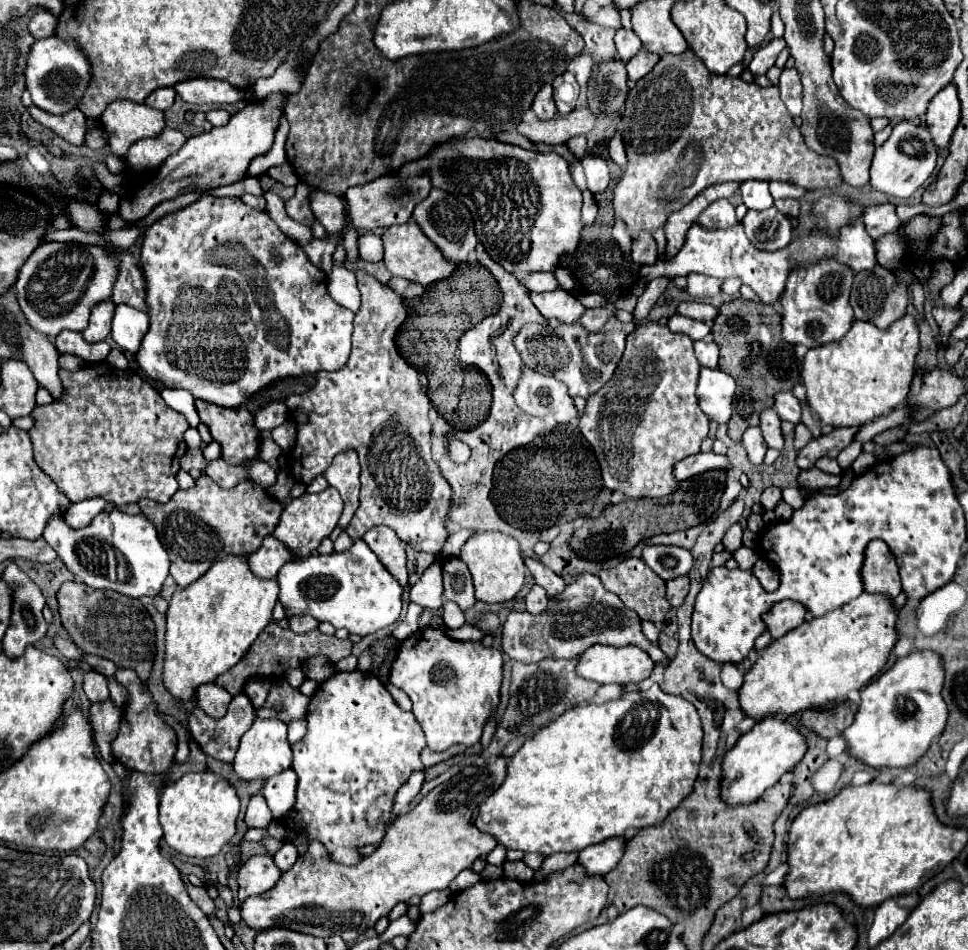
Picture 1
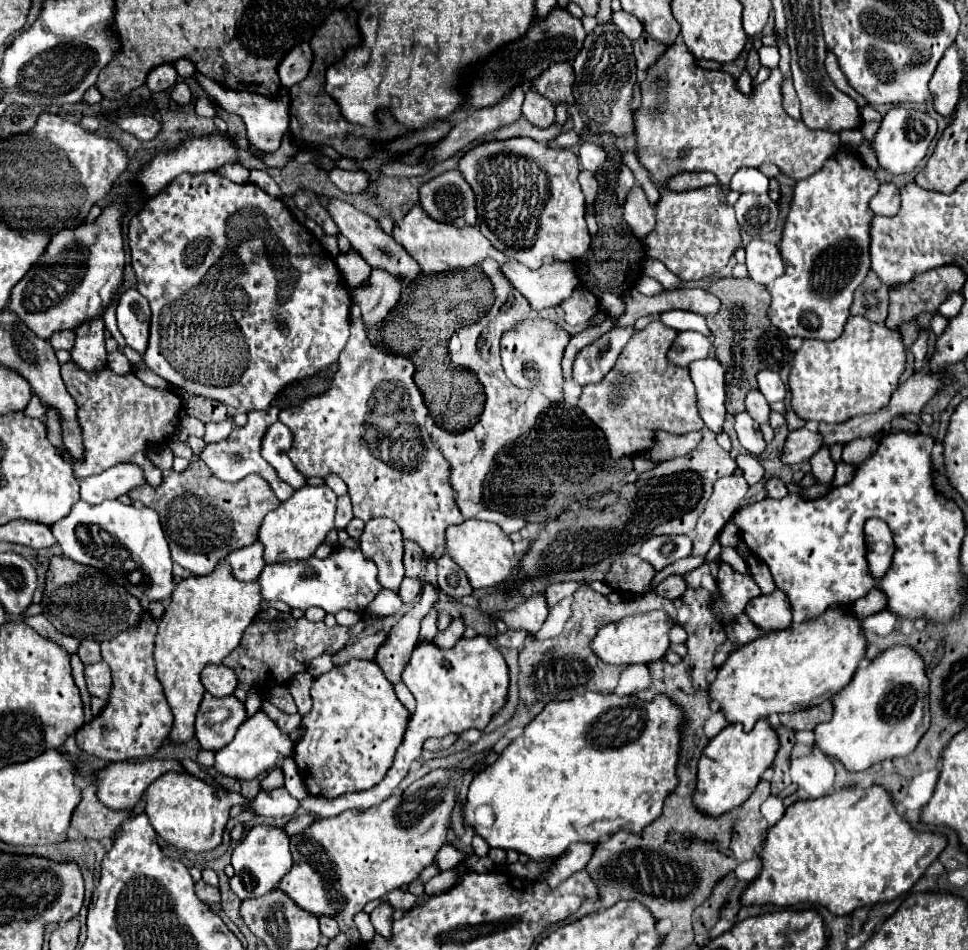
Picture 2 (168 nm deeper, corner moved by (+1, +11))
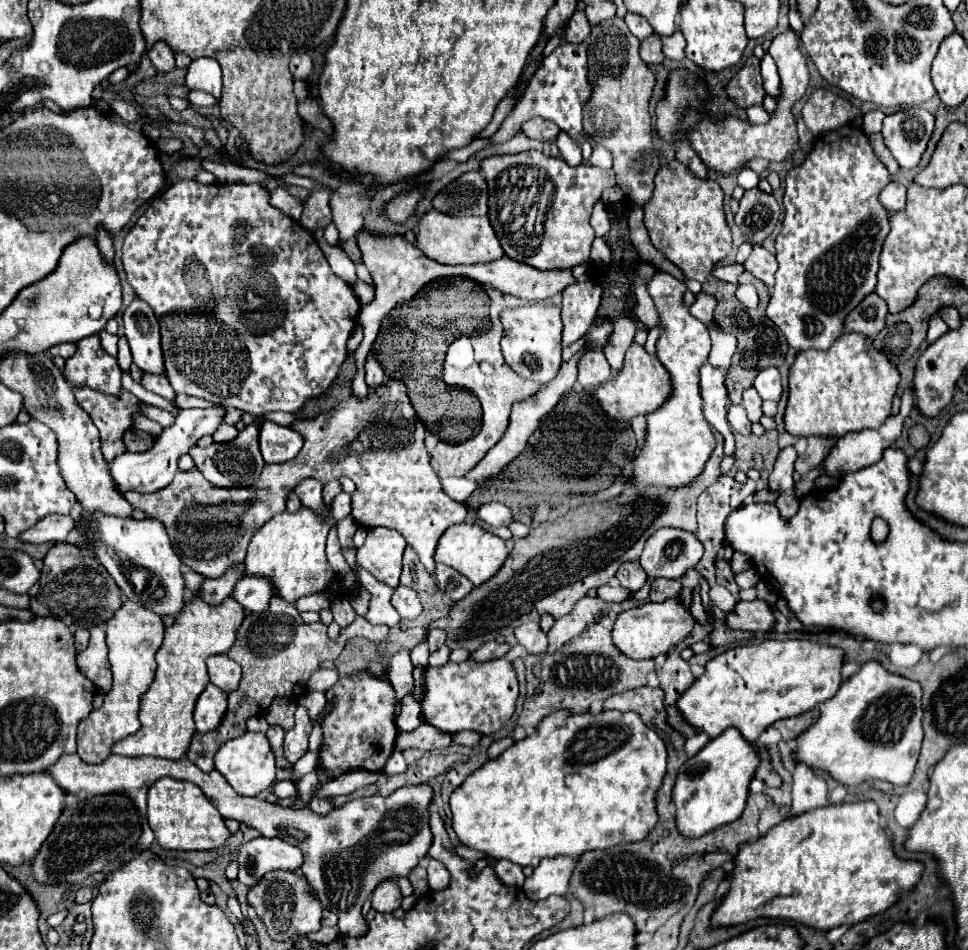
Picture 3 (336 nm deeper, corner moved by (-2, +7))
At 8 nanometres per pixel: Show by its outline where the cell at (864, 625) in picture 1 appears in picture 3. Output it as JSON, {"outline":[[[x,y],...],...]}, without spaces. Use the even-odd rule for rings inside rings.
{"outline":[[[764,640],[760,644],[736,646],[706,664],[706,672],[680,696],[678,708],[696,730],[706,732],[710,738],[716,738],[726,728],[738,728],[748,742],[756,742],[758,736],[776,720],[804,714],[830,700],[842,684],[842,664],[844,650],[820,646],[812,640]]]}

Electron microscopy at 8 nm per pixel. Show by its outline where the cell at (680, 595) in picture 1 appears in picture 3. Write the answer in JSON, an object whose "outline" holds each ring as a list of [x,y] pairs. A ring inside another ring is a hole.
{"outline":[[[656,578],[652,582],[650,590],[650,602],[664,602],[668,598],[678,598],[682,590],[680,580],[668,580],[668,578]]]}

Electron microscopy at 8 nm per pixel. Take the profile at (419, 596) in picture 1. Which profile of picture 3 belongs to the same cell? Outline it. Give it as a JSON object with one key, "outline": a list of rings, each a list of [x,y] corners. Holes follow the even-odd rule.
{"outline":[[[398,586],[398,588],[394,590],[392,606],[398,610],[398,614],[400,614],[404,620],[412,620],[412,618],[418,618],[418,616],[422,614],[420,598],[418,598],[416,590],[414,590],[414,588],[408,588],[408,586]]]}

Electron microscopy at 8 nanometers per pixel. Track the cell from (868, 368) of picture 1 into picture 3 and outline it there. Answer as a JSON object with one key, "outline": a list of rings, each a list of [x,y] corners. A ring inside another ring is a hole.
{"outline":[[[844,330],[842,336],[830,346],[830,350],[802,350],[796,362],[790,366],[788,376],[788,406],[784,414],[786,430],[796,436],[844,436],[846,432],[858,432],[866,428],[880,428],[890,416],[892,398],[900,382],[898,368],[886,358],[884,352],[876,350],[872,338]]]}

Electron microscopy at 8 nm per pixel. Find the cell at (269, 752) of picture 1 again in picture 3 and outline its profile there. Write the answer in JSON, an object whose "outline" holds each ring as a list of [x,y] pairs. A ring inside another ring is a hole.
{"outline":[[[246,732],[240,738],[228,740],[214,756],[216,770],[228,780],[228,784],[240,794],[240,796],[258,796],[260,792],[268,790],[274,782],[276,772],[276,758],[274,750],[262,732]]]}

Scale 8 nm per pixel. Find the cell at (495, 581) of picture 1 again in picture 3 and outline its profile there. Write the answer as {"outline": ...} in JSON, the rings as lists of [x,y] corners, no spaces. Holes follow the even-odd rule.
{"outline":[[[462,522],[458,526],[450,526],[442,534],[442,540],[438,542],[438,552],[434,554],[434,560],[456,568],[474,586],[480,586],[480,584],[484,584],[486,580],[490,580],[492,576],[498,574],[498,570],[502,568],[508,554],[510,554],[510,550],[506,548],[506,542],[502,538],[498,538],[496,534],[480,528],[478,524]]]}

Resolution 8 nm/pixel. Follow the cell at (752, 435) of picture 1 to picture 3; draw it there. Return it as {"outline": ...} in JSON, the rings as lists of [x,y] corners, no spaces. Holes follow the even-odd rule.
{"outline":[[[730,406],[728,408],[728,422],[732,426],[732,430],[744,434],[744,436],[750,436],[752,430],[750,430],[750,420],[746,416],[746,410],[742,406]]]}

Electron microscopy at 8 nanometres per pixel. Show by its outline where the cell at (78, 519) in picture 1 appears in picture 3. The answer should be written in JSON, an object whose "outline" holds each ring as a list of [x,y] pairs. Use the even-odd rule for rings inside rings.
{"outline":[[[222,408],[180,410],[178,416],[176,416],[174,426],[166,428],[156,438],[156,444],[148,452],[140,452],[140,454],[126,452],[126,454],[118,456],[118,460],[114,460],[110,464],[110,474],[112,474],[112,480],[116,484],[116,490],[120,494],[126,494],[130,490],[142,492],[142,494],[152,494],[152,492],[158,492],[158,490],[166,488],[170,484],[170,480],[174,478],[174,474],[178,472],[178,458],[182,454],[186,454],[188,448],[194,446],[202,436],[212,434],[218,428],[218,424],[222,422],[222,416],[224,416]]]}

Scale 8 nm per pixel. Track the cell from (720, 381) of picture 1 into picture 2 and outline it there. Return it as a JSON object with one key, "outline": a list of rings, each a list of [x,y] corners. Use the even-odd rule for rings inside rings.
{"outline":[[[717,358],[695,360],[691,366],[691,378],[697,388],[697,408],[709,430],[723,432],[725,422],[725,370]]]}

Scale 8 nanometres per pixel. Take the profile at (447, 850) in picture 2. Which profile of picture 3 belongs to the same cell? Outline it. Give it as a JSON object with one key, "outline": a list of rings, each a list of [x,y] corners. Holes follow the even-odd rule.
{"outline":[[[428,858],[426,870],[428,870],[428,884],[432,890],[444,890],[450,884],[450,874],[442,862]]]}

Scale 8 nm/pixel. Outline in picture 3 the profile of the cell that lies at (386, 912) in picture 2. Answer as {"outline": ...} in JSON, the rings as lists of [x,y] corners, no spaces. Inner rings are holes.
{"outline":[[[386,880],[386,884],[378,886],[378,892],[372,896],[372,908],[380,914],[394,914],[402,904],[402,894],[396,880]]]}

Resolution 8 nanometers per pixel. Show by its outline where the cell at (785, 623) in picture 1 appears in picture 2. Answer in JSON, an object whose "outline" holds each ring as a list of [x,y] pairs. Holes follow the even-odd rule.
{"outline":[[[775,590],[769,596],[757,596],[745,606],[747,618],[761,628],[763,632],[785,630],[791,624],[791,604],[781,590]]]}

